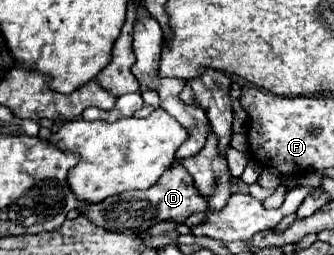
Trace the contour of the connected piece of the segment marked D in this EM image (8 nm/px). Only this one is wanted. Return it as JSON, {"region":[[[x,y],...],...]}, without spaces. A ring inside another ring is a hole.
{"region":[[[176,166],[176,168],[168,168],[160,180],[150,186],[148,190],[132,190],[132,192],[122,192],[116,196],[106,198],[104,202],[80,202],[78,210],[82,216],[86,216],[92,224],[110,230],[110,232],[122,232],[122,234],[140,234],[144,230],[148,230],[150,226],[154,226],[156,222],[162,220],[176,220],[176,222],[184,222],[190,214],[202,212],[206,210],[208,204],[206,200],[198,194],[198,190],[192,184],[192,176]]]}

